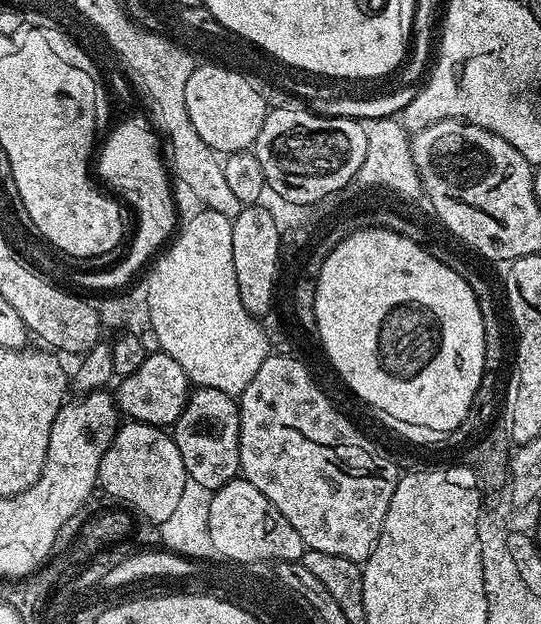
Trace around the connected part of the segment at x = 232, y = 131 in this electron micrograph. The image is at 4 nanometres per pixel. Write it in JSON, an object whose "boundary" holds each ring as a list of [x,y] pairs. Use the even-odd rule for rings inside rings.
{"boundary":[[[221,70],[196,71],[187,88],[187,117],[195,125],[195,133],[207,141],[212,151],[228,153],[247,151],[256,144],[259,129],[263,129],[267,109],[253,93],[245,79]]]}

